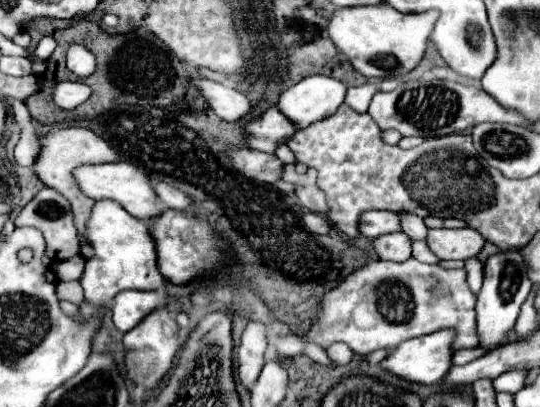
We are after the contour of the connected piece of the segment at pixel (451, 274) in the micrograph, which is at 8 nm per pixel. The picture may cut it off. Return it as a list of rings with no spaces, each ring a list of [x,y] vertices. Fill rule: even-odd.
[[[409,258],[409,260],[405,260],[405,262],[385,262],[385,260],[377,260],[377,262],[373,262],[373,264],[367,264],[367,266],[363,266],[363,268],[359,268],[359,270],[355,270],[351,276],[347,276],[337,288],[333,288],[331,292],[327,292],[327,294],[323,294],[323,298],[321,298],[321,312],[319,312],[319,316],[317,316],[317,320],[313,322],[313,326],[311,326],[311,330],[309,330],[309,334],[307,336],[303,336],[301,340],[297,338],[297,342],[301,344],[303,340],[307,340],[307,342],[315,342],[315,344],[319,344],[319,346],[329,346],[329,344],[333,344],[333,342],[345,342],[353,352],[357,352],[357,354],[369,354],[369,352],[373,352],[373,350],[379,350],[379,348],[393,348],[393,346],[397,346],[397,344],[401,344],[401,342],[405,342],[405,340],[409,340],[409,338],[417,338],[417,336],[425,336],[425,334],[429,334],[429,332],[437,332],[437,330],[443,330],[443,328],[453,328],[453,330],[457,330],[457,338],[455,338],[455,342],[453,342],[453,348],[455,350],[459,350],[459,348],[477,348],[479,346],[479,340],[477,340],[477,324],[475,324],[475,294],[469,290],[469,286],[467,286],[467,280],[465,280],[465,270],[443,270],[443,268],[439,268],[439,266],[435,266],[435,264],[423,264],[423,262],[419,262],[419,260],[415,260],[415,258]]]

